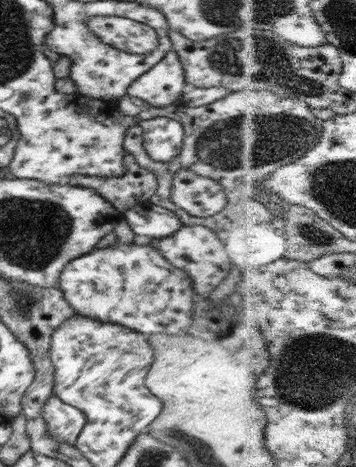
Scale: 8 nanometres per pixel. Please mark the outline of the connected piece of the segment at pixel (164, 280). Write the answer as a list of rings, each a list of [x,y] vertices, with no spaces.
[[[148,241],[94,249],[62,269],[58,289],[76,314],[160,336],[185,333],[192,324],[192,304],[199,297],[186,272],[166,262]]]

